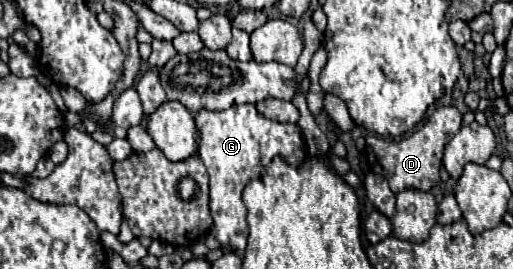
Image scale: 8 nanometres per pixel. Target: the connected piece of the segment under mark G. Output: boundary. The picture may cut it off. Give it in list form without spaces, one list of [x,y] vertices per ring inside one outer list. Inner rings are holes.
[[[238,105],[226,111],[206,111],[196,115],[200,131],[198,155],[208,169],[210,177],[210,215],[214,219],[210,233],[220,245],[242,253],[246,247],[248,225],[246,207],[242,203],[242,189],[254,177],[260,177],[272,157],[282,155],[288,163],[300,165],[306,157],[306,143],[298,123],[278,123],[262,117],[254,105]]]

